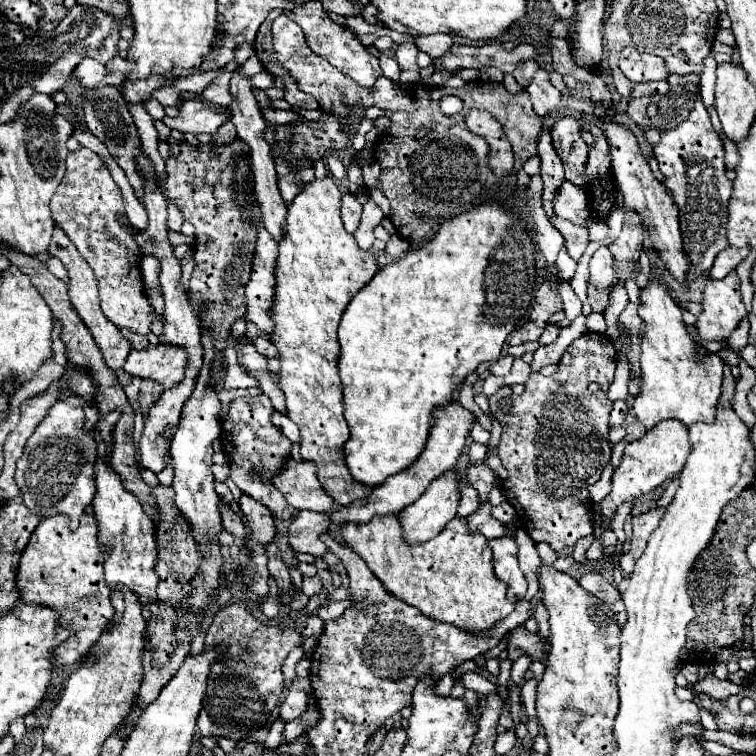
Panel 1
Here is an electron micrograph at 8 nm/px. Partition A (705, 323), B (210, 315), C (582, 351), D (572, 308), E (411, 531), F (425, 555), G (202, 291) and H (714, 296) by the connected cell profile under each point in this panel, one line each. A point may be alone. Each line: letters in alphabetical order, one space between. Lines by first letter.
A H
B G
C
D
E
F

